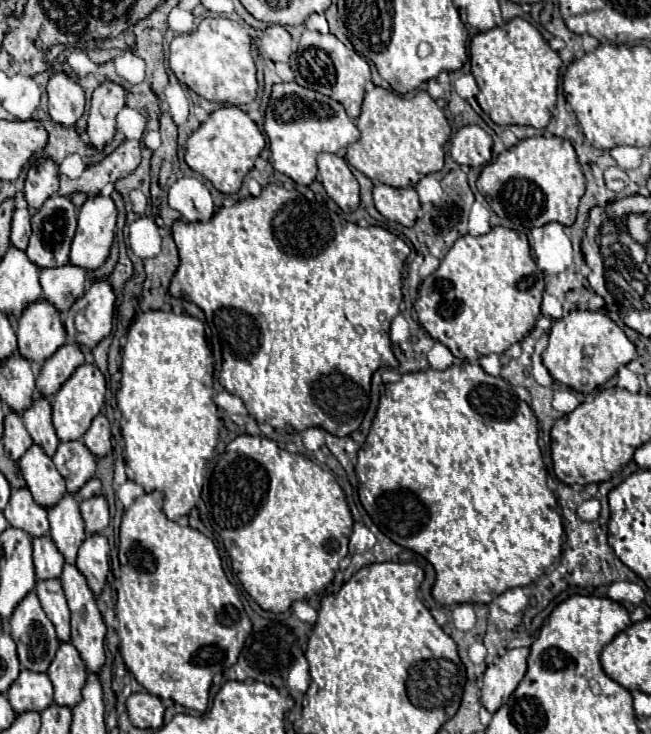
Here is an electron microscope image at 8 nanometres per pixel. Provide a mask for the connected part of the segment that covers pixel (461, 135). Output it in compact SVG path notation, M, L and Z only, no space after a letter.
M466 125L452 137L450 155L458 165L486 165L492 157L492 137L478 125Z

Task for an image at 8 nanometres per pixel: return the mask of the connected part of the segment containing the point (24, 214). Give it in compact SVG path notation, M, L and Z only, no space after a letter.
M26 207L24 209L16 209L14 211L14 219L12 219L10 241L18 249L26 249L28 237L30 237L30 211Z

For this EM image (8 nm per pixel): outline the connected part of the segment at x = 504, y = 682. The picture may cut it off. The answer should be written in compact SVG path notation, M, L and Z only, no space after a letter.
M528 647L508 649L496 665L490 665L484 673L482 685L482 705L494 713L518 687L526 673L526 659Z

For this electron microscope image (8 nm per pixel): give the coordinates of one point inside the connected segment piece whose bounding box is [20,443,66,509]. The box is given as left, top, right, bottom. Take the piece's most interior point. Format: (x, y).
(45, 483)

